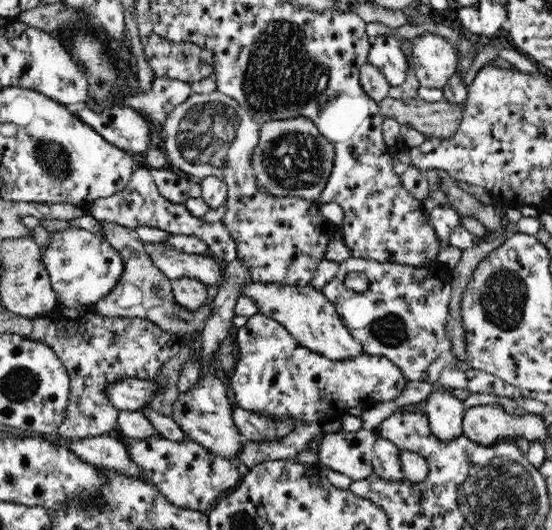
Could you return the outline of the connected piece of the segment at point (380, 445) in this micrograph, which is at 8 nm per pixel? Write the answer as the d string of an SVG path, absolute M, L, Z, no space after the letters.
M377 437L373 444L372 474L397 481L404 479L400 465L399 448L390 440Z

